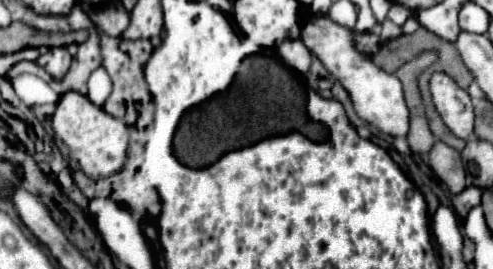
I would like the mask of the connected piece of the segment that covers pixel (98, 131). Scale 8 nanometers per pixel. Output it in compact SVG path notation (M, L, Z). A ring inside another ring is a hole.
M65 92L65 96L59 98L57 110L53 114L53 130L69 148L69 156L79 164L79 168L95 180L119 172L127 158L129 142L125 122L109 116L79 92Z

